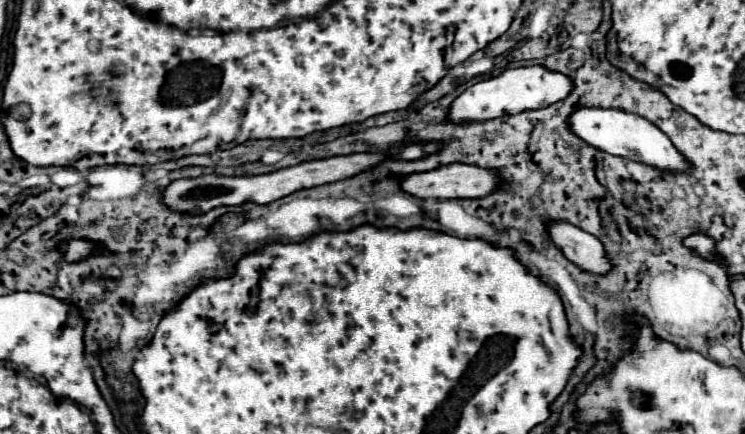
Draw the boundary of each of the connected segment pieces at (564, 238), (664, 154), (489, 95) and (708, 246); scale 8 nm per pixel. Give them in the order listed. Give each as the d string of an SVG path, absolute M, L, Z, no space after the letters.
M553 222L553 226L549 226L549 232L553 242L579 268L593 274L607 274L613 268L607 258L605 246L593 234L567 222Z
M581 108L577 112L571 114L569 118L571 130L583 138L587 144L591 144L597 150L621 156L621 158L629 158L641 164L647 164L651 168L663 170L663 172L673 172L673 174L683 174L691 168L689 160L673 146L673 142L649 120L631 114L631 112L623 112L623 110L605 110L605 108Z
M525 66L525 68L513 68L503 70L499 76L487 78L483 82L477 82L469 86L453 104L449 110L451 122L469 122L469 120L491 120L505 114L519 114L525 110L545 108L559 100L565 100L573 90L573 80L567 74L549 70L545 66Z
M691 234L689 238L685 238L685 246L697 250L697 254L701 254L703 258L713 258L715 250L713 250L713 240L705 234Z

